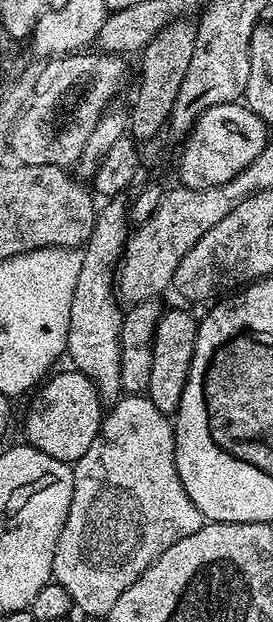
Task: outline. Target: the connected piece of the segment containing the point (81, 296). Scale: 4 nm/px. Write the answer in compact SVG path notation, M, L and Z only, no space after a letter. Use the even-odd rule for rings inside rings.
M114 197L101 204L94 217L94 228L90 240L84 244L80 277L76 277L76 289L72 293L70 328L66 338L65 354L70 355L73 370L84 373L94 382L98 397L103 401L114 401L123 394L120 381L120 329L123 308L116 294L116 279L112 272L128 238L128 203L125 198Z

